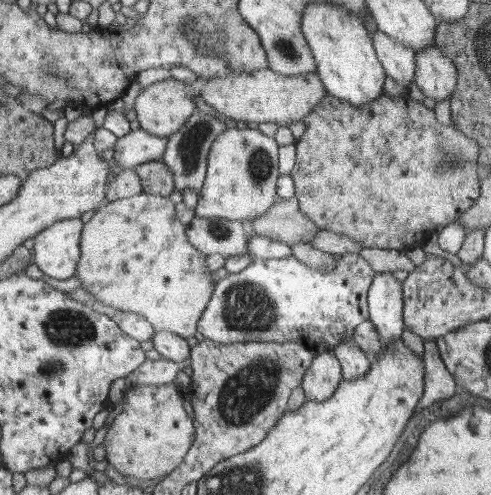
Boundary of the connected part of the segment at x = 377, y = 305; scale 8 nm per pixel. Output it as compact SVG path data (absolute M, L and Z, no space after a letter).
M391 270L377 275L369 289L369 320L377 326L383 350L395 344L404 327L401 293L401 282L394 278Z

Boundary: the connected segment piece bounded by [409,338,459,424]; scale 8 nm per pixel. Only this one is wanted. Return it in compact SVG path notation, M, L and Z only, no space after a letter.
M427 338L423 342L422 358L425 366L424 390L421 393L421 398L417 401L417 406L413 407L413 416L411 416L409 424L419 420L420 412L425 406L445 400L445 398L448 399L459 390L453 376L447 372L445 364L439 356L435 338Z

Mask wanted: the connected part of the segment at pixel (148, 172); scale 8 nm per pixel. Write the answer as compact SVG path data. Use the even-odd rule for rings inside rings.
M161 159L147 162L135 169L145 187L145 193L159 196L173 194L173 190L175 190L173 170L169 170Z

